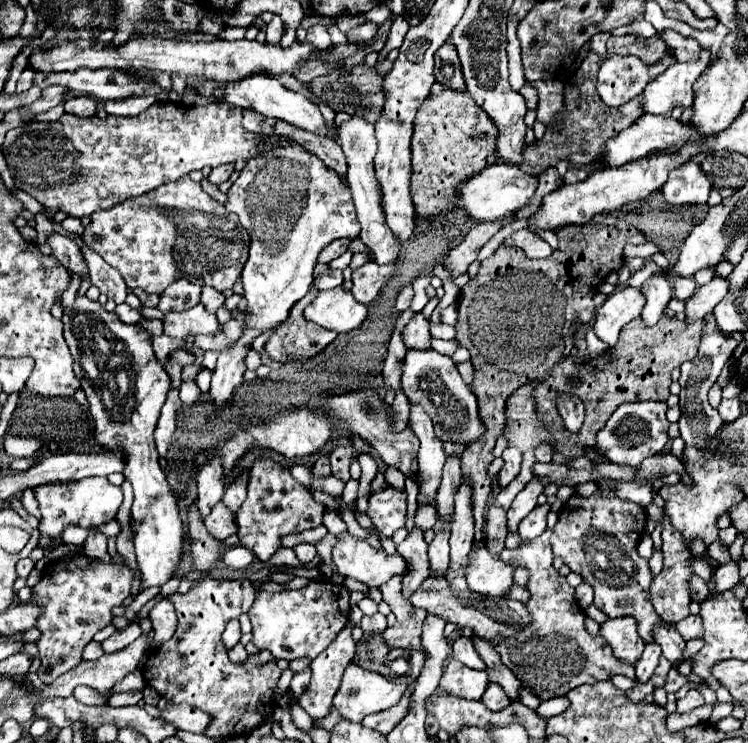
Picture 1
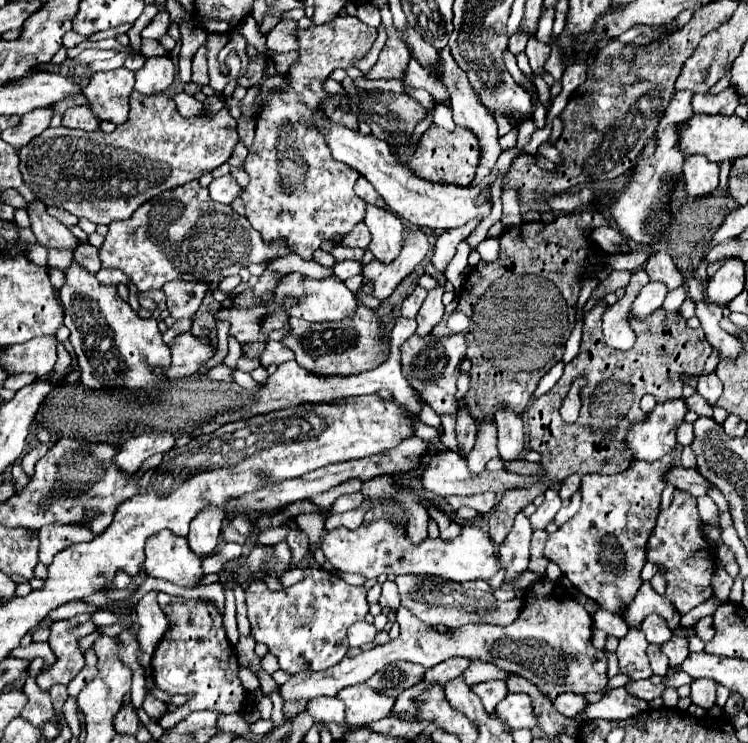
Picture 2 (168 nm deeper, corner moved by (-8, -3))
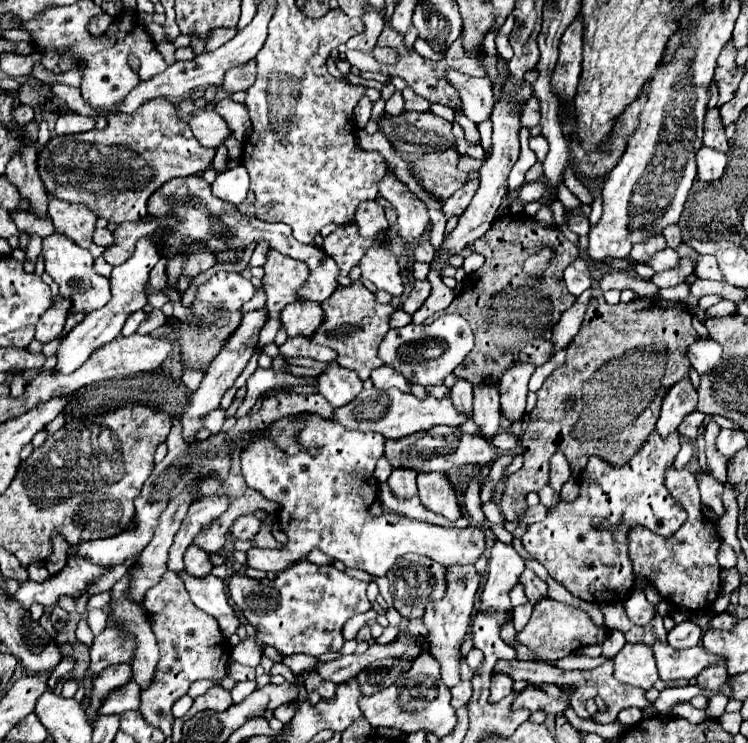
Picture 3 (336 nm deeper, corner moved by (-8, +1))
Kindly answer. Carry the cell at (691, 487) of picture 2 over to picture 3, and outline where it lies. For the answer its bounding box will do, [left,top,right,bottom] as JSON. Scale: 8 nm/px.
[697,472,725,516]

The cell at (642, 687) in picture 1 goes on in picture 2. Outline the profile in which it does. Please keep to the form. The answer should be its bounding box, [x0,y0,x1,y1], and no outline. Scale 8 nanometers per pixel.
[583,688,649,720]

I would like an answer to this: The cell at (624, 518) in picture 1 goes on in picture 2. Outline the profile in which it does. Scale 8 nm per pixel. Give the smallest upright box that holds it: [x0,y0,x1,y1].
[545,454,673,616]

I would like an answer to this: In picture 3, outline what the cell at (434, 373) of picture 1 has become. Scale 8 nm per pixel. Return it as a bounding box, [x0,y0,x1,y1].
[379,314,473,386]

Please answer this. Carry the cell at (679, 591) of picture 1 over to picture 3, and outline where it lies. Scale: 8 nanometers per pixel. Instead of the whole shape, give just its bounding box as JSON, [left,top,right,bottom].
[627,466,721,612]

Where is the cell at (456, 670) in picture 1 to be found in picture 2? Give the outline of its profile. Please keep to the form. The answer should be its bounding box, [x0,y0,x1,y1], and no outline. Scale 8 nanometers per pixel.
[471,680,507,712]

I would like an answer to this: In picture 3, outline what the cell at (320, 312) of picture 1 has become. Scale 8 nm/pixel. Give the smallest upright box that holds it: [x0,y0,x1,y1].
[221,250,309,407]

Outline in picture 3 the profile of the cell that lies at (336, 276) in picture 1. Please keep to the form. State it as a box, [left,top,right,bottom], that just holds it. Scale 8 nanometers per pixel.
[183,370,203,394]

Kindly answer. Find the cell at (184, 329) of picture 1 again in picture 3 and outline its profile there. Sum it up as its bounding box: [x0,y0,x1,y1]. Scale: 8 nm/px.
[281,302,323,336]

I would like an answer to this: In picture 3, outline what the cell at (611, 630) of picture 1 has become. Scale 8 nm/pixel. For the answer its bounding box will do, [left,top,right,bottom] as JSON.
[613,644,659,690]

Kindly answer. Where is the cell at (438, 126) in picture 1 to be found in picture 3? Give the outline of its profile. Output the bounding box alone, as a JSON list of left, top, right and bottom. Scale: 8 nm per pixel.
[413,148,467,200]

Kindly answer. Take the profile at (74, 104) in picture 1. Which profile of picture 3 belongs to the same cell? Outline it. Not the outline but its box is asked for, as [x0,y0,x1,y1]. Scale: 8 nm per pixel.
[55,114,95,136]

